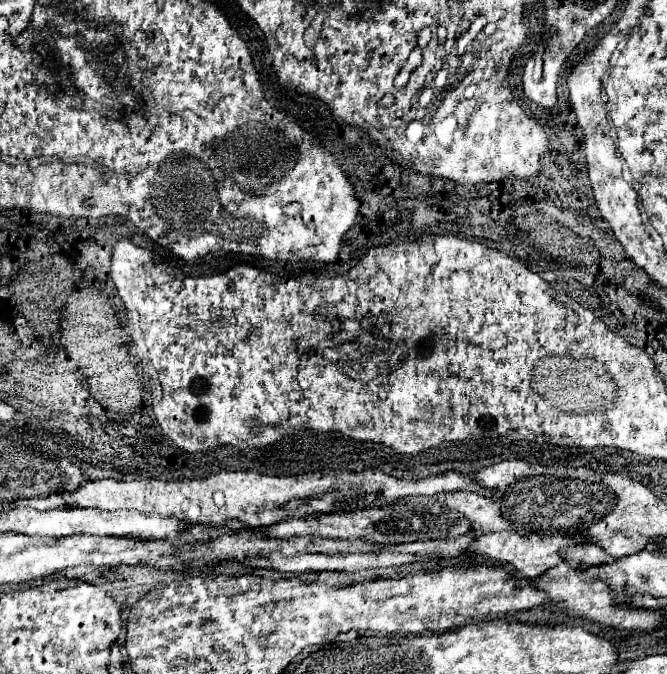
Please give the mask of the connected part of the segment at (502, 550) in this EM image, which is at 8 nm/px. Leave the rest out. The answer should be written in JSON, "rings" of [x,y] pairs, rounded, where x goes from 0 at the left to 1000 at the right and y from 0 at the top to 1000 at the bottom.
{"rings":[[[735,789],[735,792],[717,792],[711,807],[702,813],[711,822],[723,822],[741,834],[750,837],[765,837],[771,840],[786,858],[801,861],[804,855],[813,855],[822,843],[831,843],[834,837],[846,834],[843,828],[843,816],[852,810],[864,810],[873,807],[879,798],[873,792],[864,795],[807,795],[807,792],[795,792],[795,795],[783,795],[780,789]]]}

